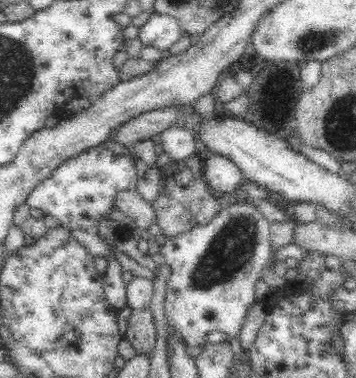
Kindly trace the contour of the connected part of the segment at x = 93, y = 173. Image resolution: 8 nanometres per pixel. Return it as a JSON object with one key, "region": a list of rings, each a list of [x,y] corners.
{"region":[[[100,144],[57,165],[26,200],[26,205],[35,214],[56,219],[58,226],[67,230],[89,255],[105,259],[108,267],[103,274],[103,290],[107,301],[116,310],[126,306],[123,269],[118,257],[113,255],[113,249],[99,236],[98,226],[104,216],[109,216],[116,209],[116,198],[121,191],[136,190],[138,178],[129,155],[114,155]]]}

